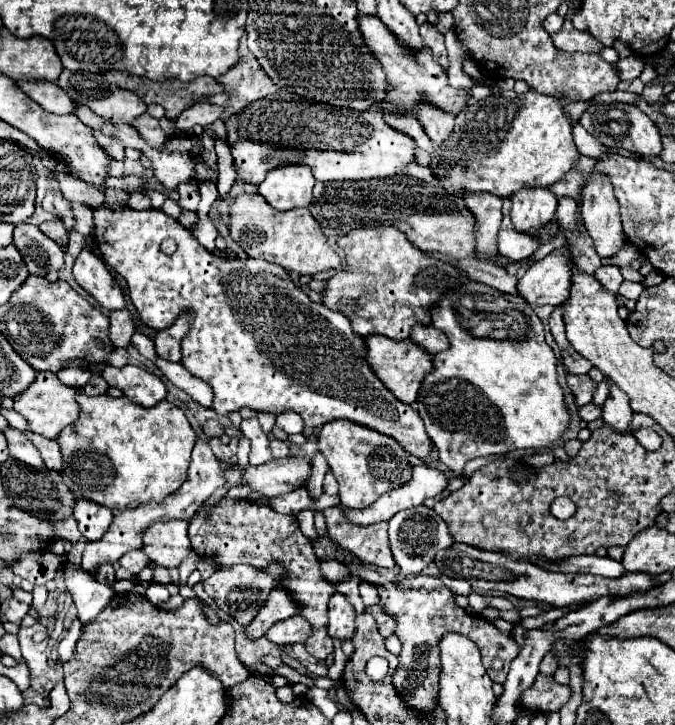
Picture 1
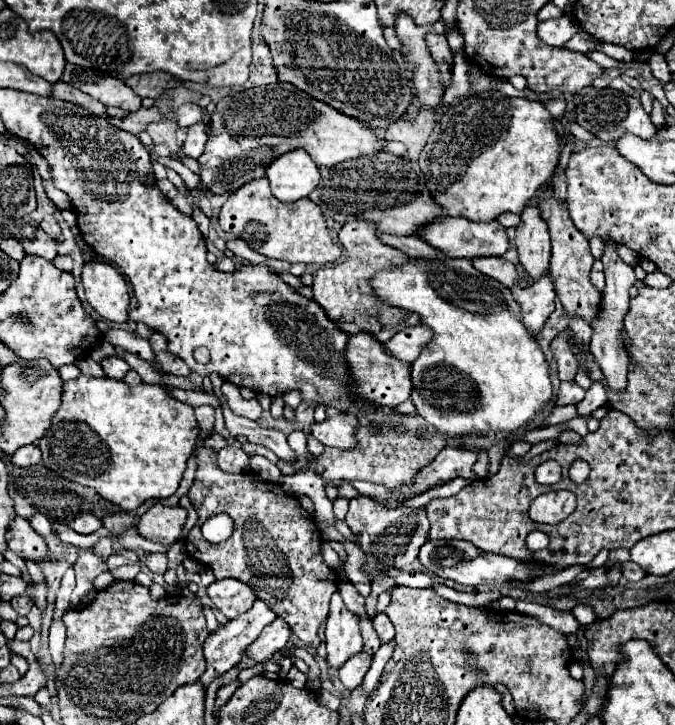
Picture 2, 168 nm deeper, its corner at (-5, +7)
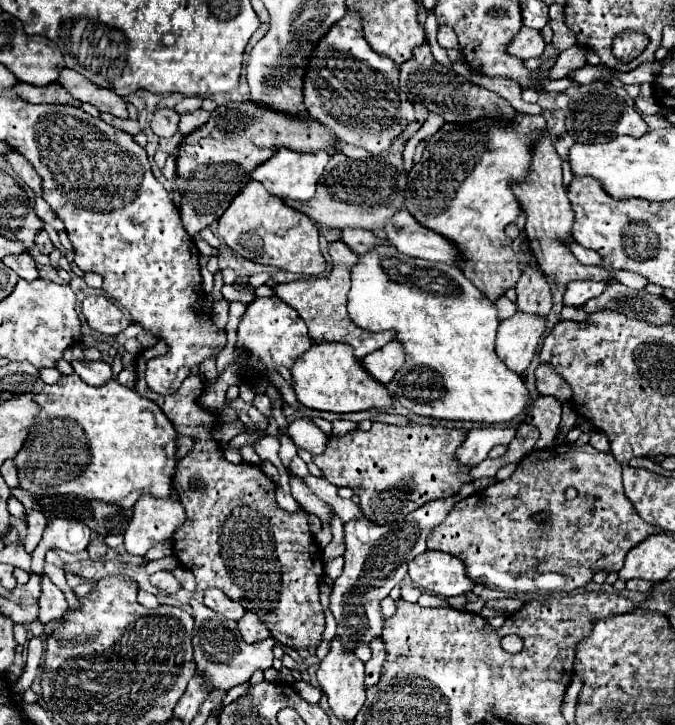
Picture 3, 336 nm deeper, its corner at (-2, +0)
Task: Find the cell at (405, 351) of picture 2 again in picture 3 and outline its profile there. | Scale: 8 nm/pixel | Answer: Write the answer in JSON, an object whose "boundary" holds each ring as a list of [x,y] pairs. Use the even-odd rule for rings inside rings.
{"boundary":[[[390,341],[382,349],[366,355],[364,361],[360,361],[360,363],[364,365],[364,369],[378,383],[384,383],[386,385],[396,375],[396,371],[400,369],[400,363],[404,363],[404,349],[400,347],[400,343]]]}

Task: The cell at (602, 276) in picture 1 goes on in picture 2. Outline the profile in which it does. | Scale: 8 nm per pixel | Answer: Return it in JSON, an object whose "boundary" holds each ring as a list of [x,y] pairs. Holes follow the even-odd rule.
{"boundary":[[[595,260],[593,264],[593,270],[591,270],[591,282],[603,290],[605,288],[605,274],[603,274],[603,268],[601,268],[601,260]]]}

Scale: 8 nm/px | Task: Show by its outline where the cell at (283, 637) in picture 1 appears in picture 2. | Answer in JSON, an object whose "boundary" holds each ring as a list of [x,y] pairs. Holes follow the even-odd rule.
{"boundary":[[[277,618],[267,628],[263,628],[259,640],[255,640],[251,648],[247,648],[247,656],[251,656],[255,662],[265,662],[267,658],[271,658],[275,650],[285,648],[289,636],[291,636],[291,626],[285,620]]]}

